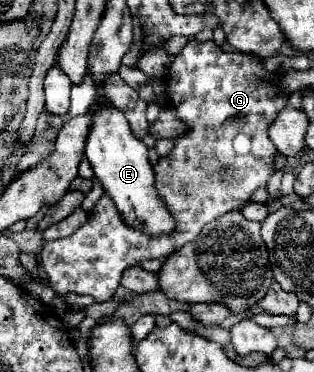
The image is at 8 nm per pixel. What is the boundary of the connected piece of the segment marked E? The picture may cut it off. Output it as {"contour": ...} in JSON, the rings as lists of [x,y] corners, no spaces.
{"contour":[[[85,75],[85,79],[79,85],[73,85],[71,109],[63,119],[69,121],[89,111],[93,115],[93,123],[85,143],[85,157],[91,163],[95,177],[103,185],[105,193],[109,193],[109,197],[113,199],[123,221],[129,223],[133,229],[147,229],[151,237],[159,237],[163,233],[171,235],[175,231],[175,221],[169,207],[165,205],[165,199],[161,199],[161,195],[155,191],[153,167],[147,159],[145,143],[133,137],[129,123],[121,111],[117,111],[107,101],[97,103],[97,87],[91,81],[91,77]]]}

